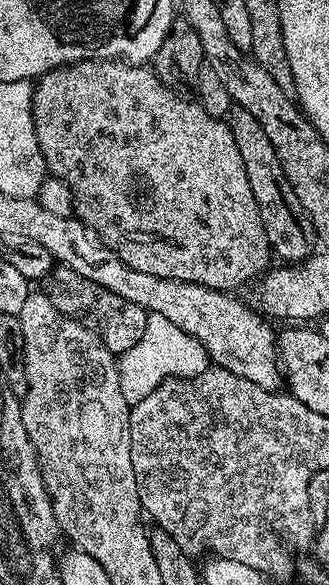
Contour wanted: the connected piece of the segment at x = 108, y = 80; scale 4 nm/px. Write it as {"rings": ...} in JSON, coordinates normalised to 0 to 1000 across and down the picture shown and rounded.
{"rings":[[[252,101],[207,108],[198,115],[170,115],[106,137],[97,150],[97,198],[116,248],[128,255],[143,297],[213,316],[219,333],[231,338],[228,373],[286,391],[307,412],[359,432],[359,439],[383,446],[395,460],[419,460],[419,467],[456,467],[468,474],[529,477],[541,484],[599,484],[608,491],[705,501],[720,496],[714,491],[739,484],[763,485],[818,462],[833,431],[815,417],[802,379],[784,364],[784,344],[772,344],[772,330],[760,330],[748,282],[736,282],[736,262],[723,262],[702,215],[678,202],[626,193],[608,174],[581,168],[571,171],[559,162],[535,164],[523,156],[532,154],[492,140],[459,113],[365,101]]]}

